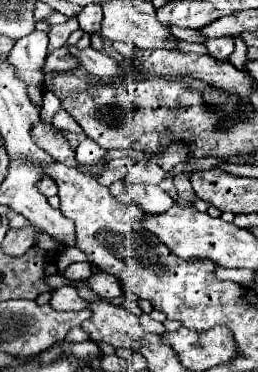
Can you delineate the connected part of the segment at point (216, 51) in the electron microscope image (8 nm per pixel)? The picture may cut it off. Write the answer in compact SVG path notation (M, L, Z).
M222 36L214 40L206 40L204 46L208 48L208 54L216 60L228 60L228 56L234 52L234 38L232 36Z

